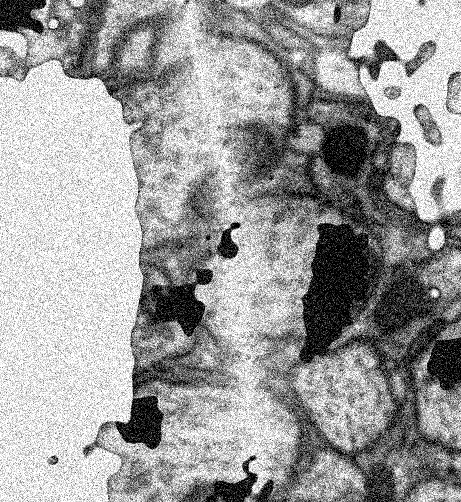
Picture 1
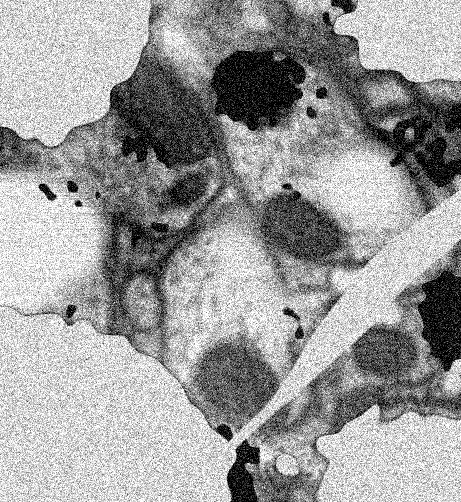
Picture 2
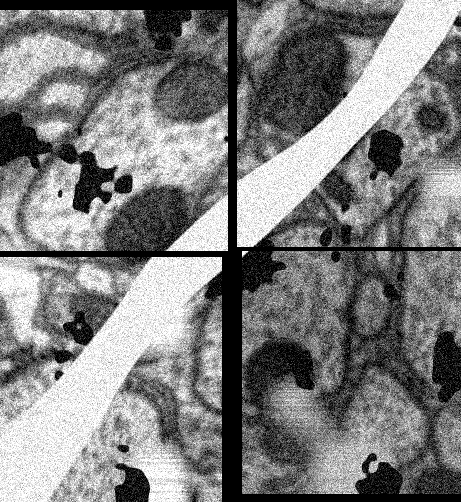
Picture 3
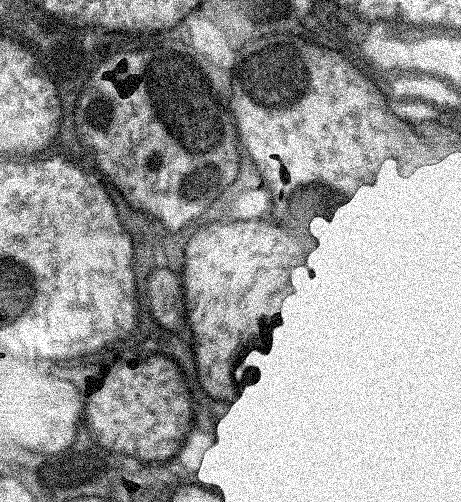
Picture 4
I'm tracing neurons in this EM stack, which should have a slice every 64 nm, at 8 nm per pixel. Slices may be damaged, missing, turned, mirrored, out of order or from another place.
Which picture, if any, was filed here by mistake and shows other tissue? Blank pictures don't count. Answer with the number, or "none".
none

